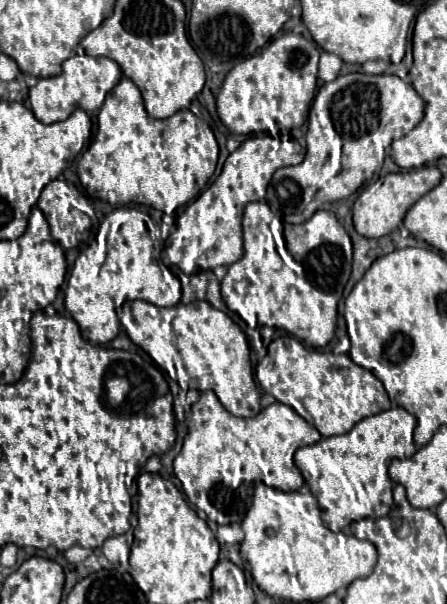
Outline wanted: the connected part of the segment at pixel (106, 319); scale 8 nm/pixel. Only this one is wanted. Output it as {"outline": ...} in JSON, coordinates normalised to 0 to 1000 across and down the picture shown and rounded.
{"outline":[[[284,341],[253,348],[201,382],[143,480],[145,510],[197,565],[233,571],[264,555],[262,512],[282,498],[331,498],[353,508],[383,508],[403,500],[405,470],[360,430],[367,406],[356,387],[356,373],[331,353]]]}

